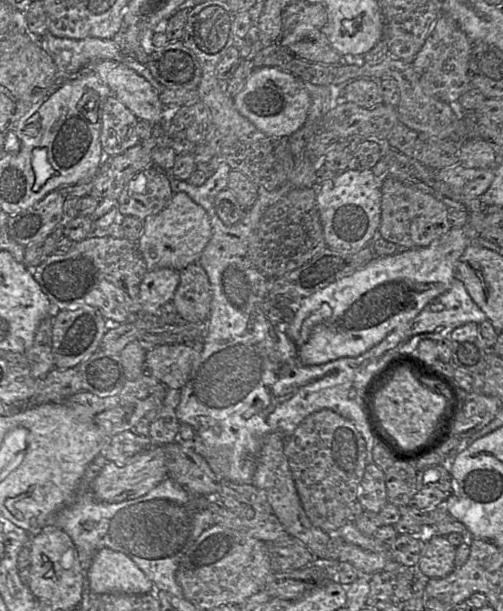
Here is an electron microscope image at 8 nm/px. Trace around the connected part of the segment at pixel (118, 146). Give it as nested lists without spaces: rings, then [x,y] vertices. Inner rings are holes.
[[[114,96],[109,97],[102,109],[100,141],[105,156],[116,156],[138,144],[139,119]]]

